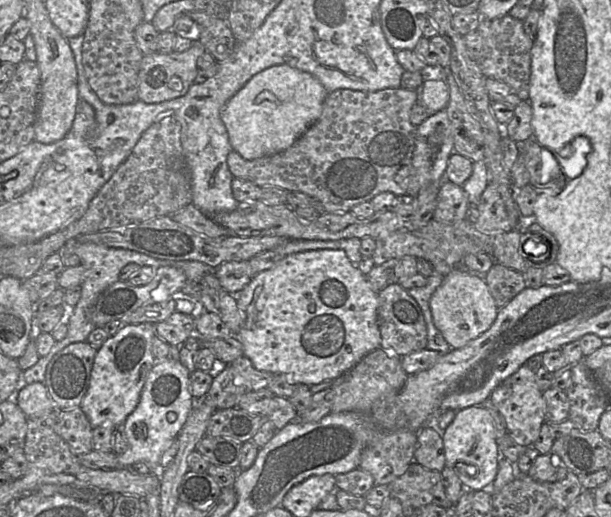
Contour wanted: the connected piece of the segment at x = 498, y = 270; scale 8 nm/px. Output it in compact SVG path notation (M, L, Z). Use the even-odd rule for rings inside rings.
M494 263L488 273L484 275L484 279L499 309L505 307L526 288L522 273L499 263Z

